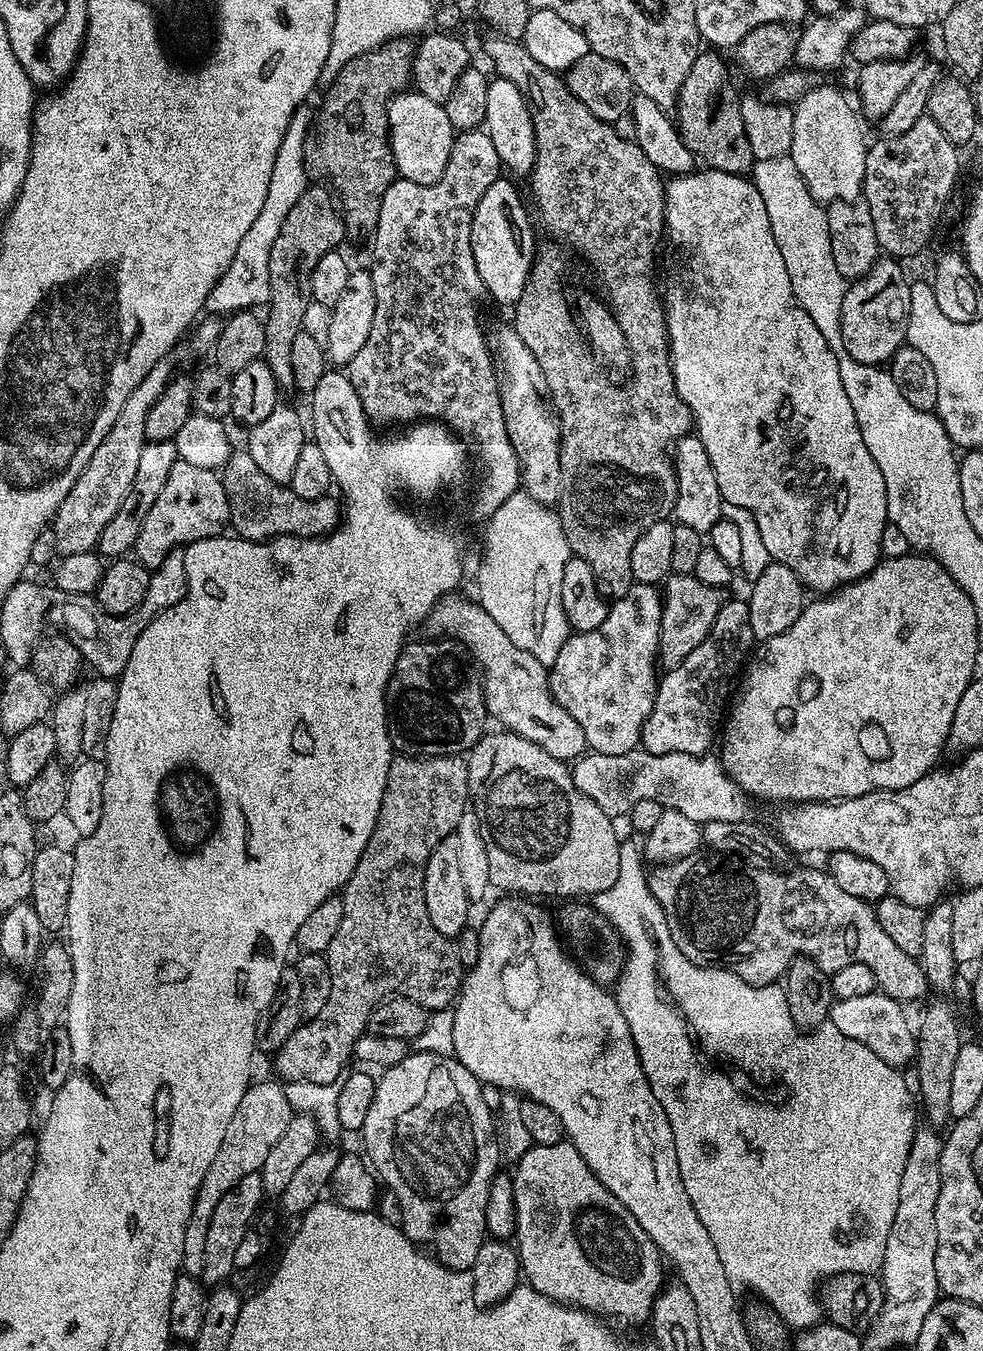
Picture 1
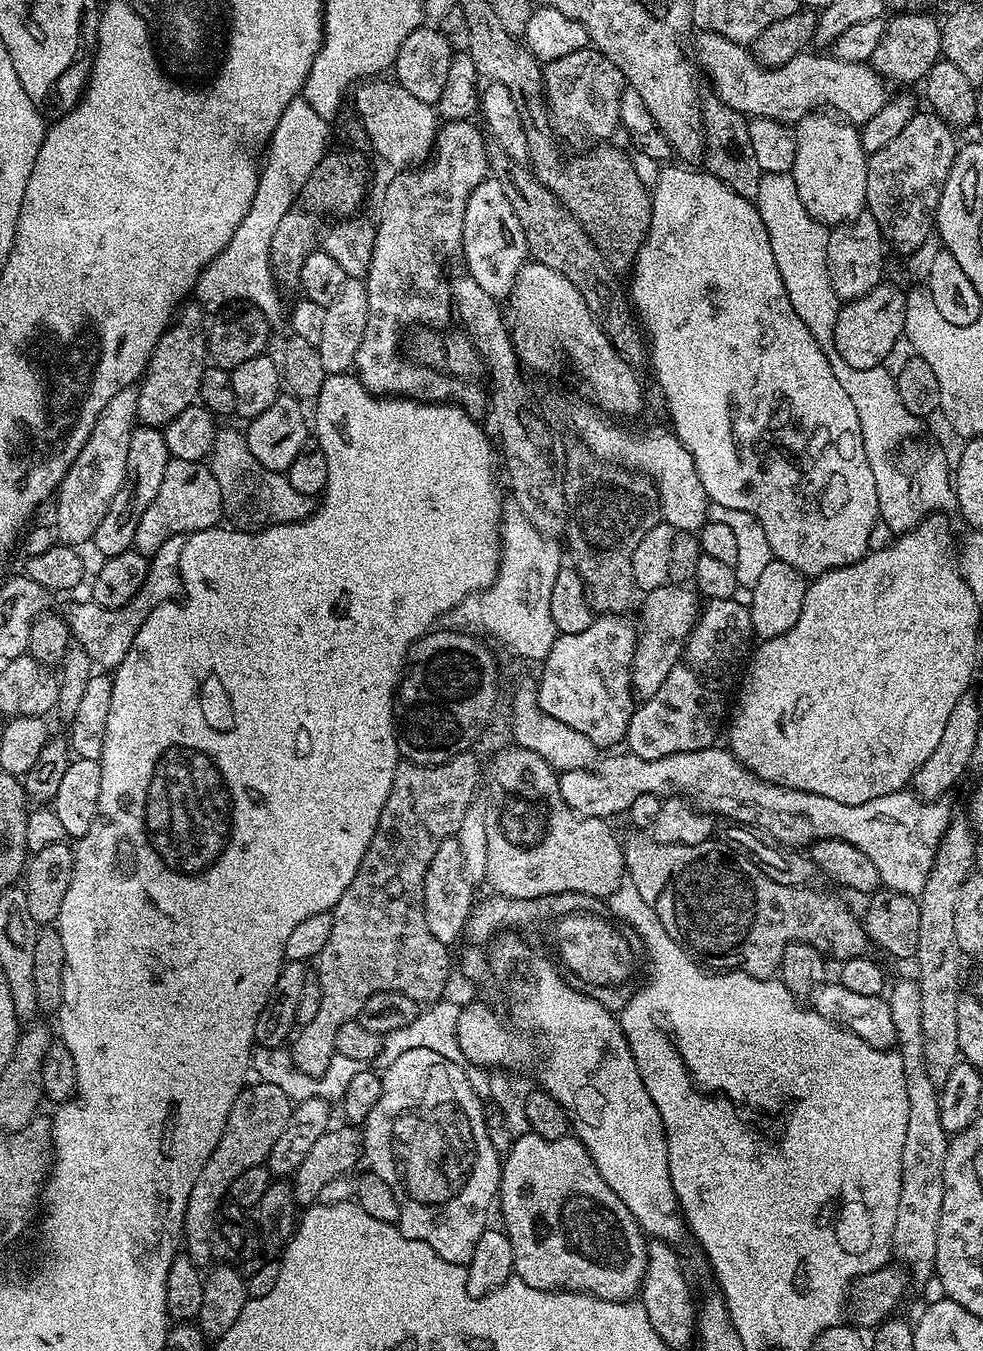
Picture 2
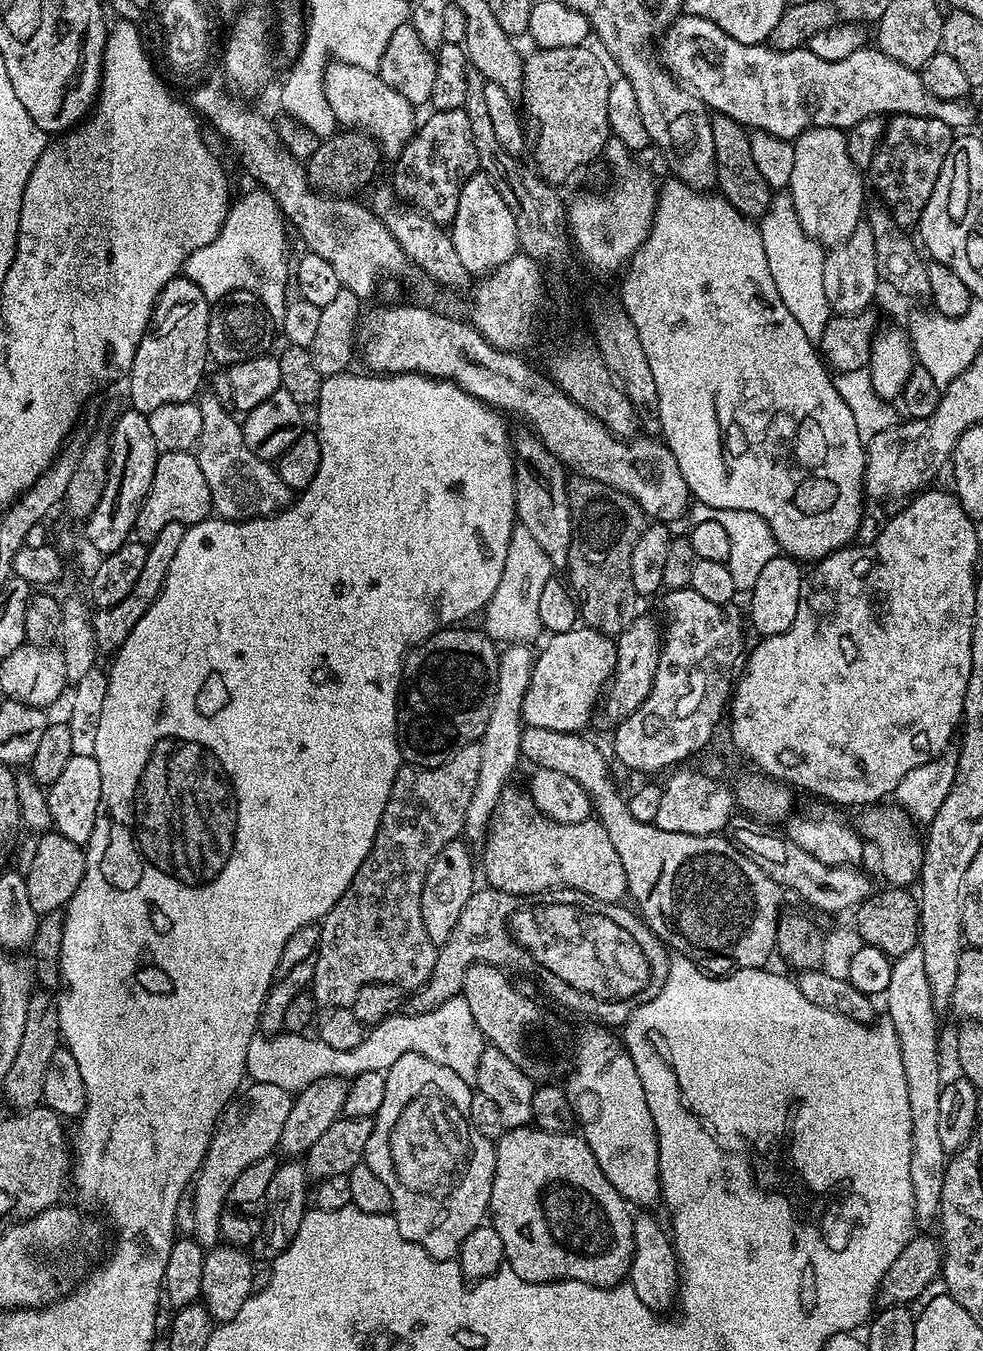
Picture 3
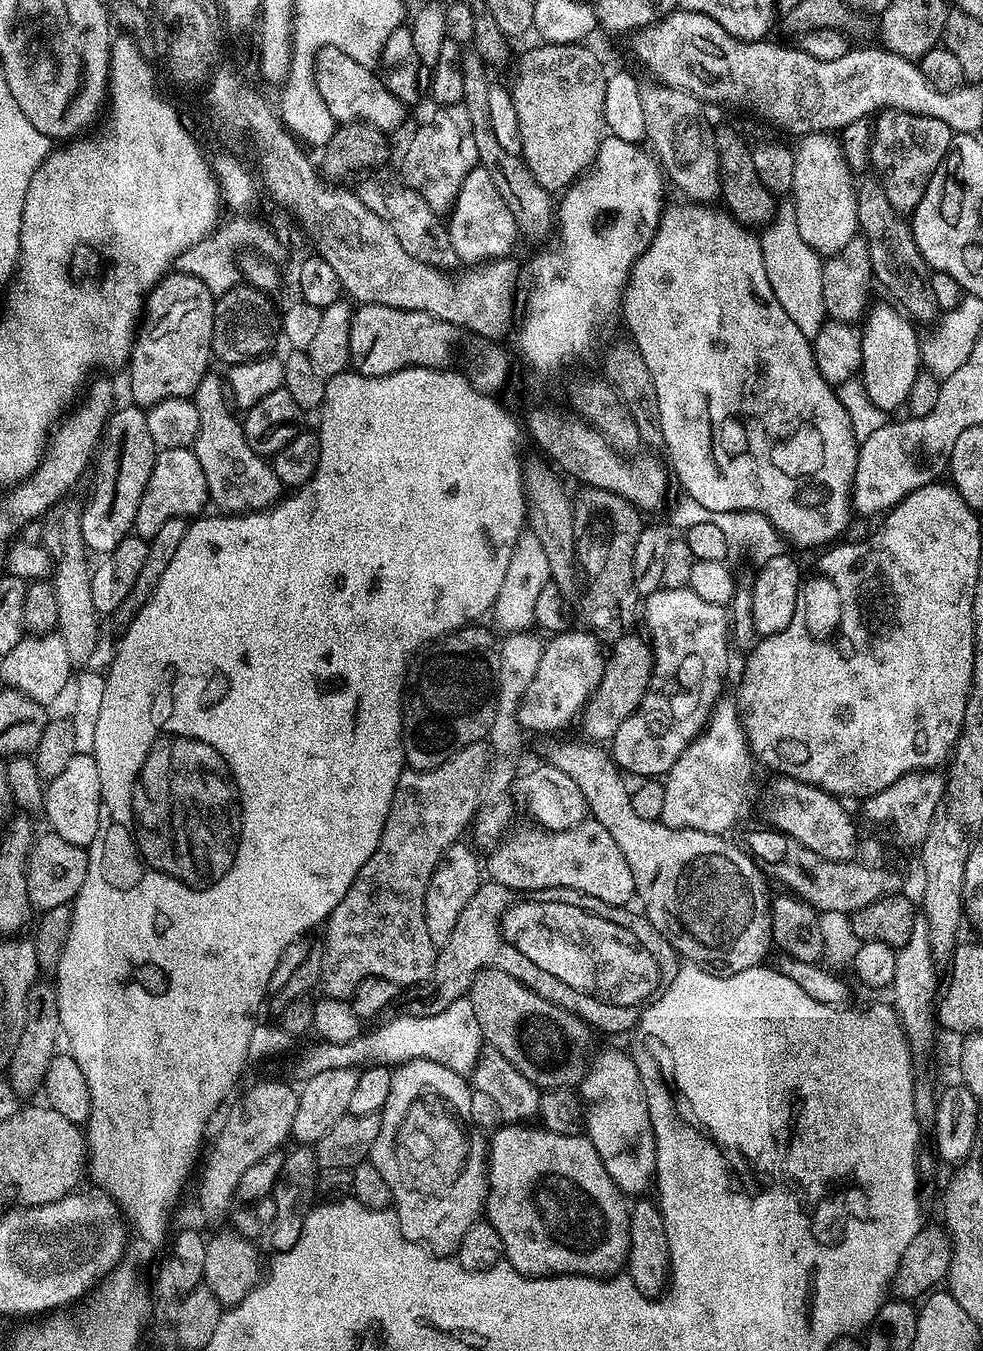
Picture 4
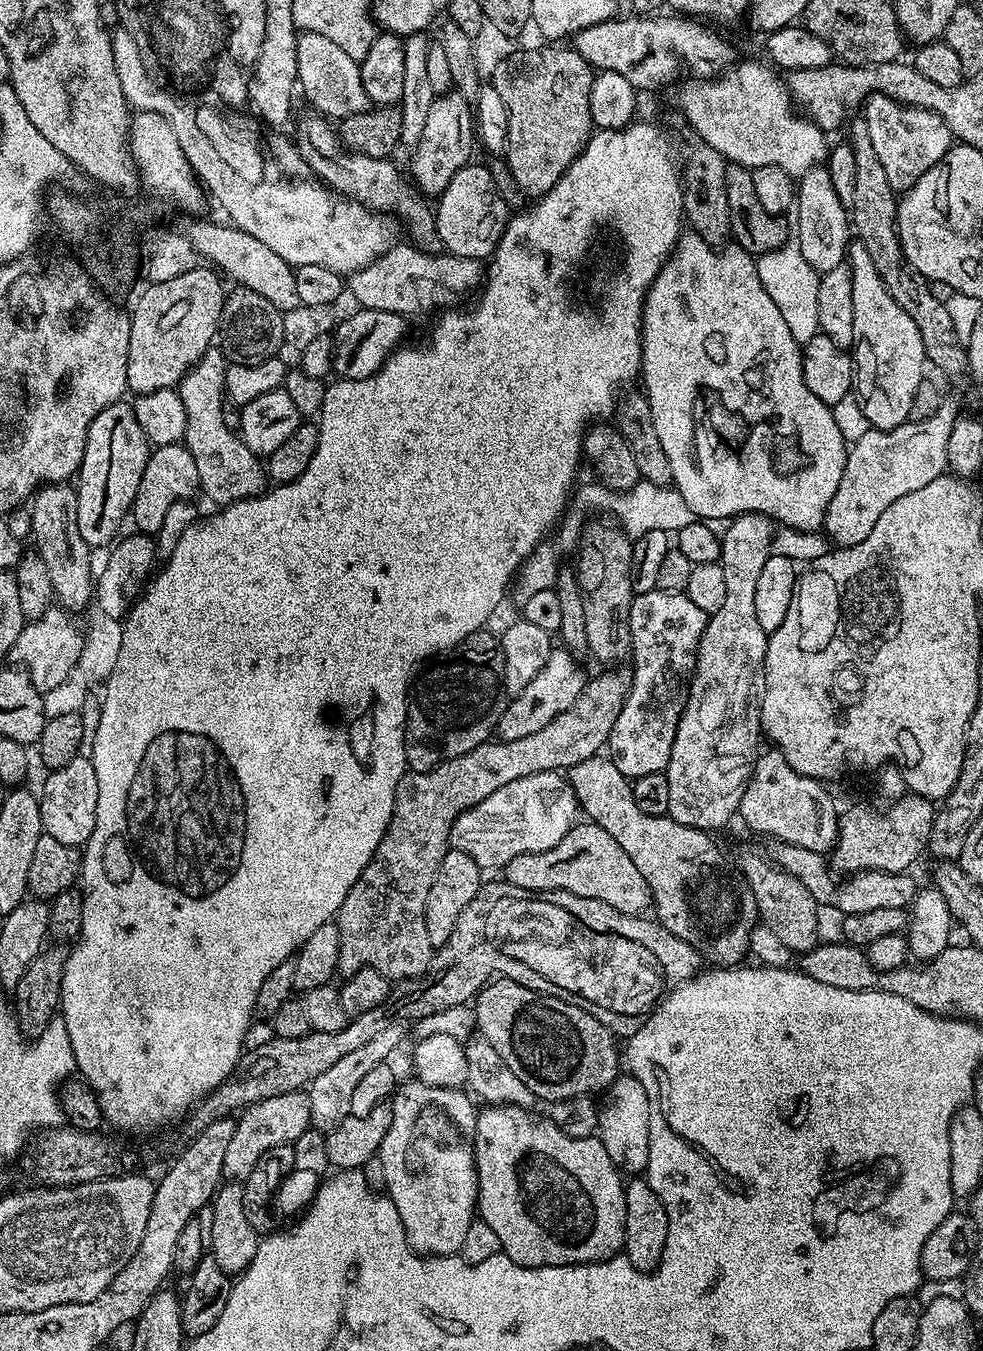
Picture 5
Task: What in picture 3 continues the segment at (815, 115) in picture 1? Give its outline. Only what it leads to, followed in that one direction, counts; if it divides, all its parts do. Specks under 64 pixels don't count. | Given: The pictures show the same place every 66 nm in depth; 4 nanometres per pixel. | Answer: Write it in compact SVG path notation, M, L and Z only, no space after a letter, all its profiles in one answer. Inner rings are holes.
M808 128L797 136L794 167L787 186L795 214L808 237L825 247L835 247L857 228L864 216L864 182L846 150L846 134L839 128Z

